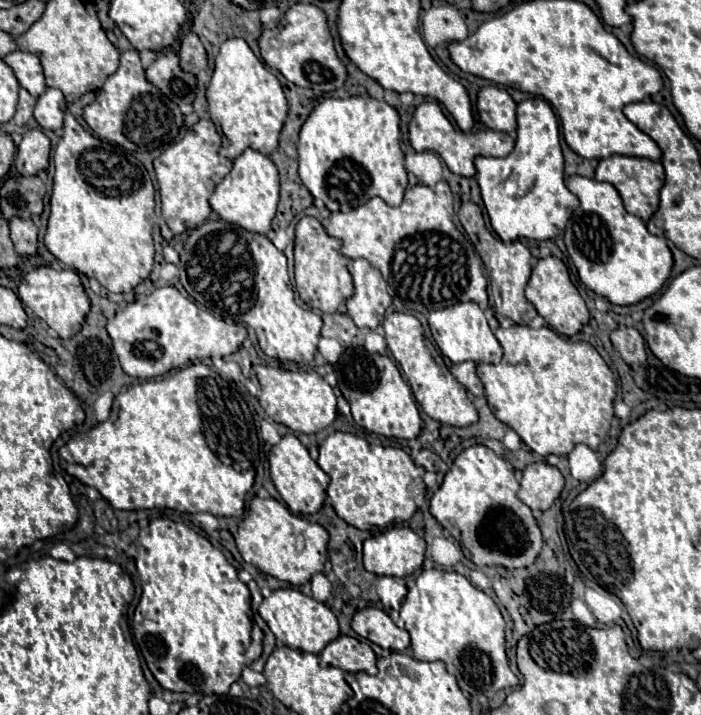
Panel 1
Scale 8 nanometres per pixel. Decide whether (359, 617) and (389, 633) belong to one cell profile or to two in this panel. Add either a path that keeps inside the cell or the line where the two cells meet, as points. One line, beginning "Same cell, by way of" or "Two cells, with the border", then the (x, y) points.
Same cell, by way of (368, 613), (377, 625)

